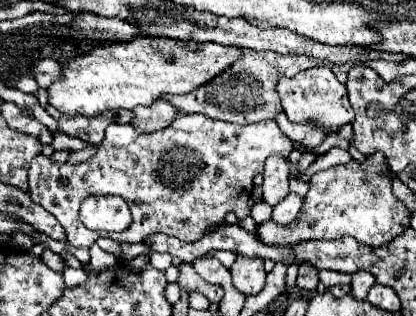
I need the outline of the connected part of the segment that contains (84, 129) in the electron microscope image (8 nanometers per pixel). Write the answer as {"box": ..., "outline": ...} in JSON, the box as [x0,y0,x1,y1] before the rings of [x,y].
{"box":[46,106,134,144],"outline":[[[48,106],[46,108],[50,116],[58,118],[58,130],[68,134],[68,136],[74,136],[74,138],[80,138],[88,144],[100,144],[102,142],[102,136],[104,136],[104,130],[114,124],[114,122],[120,122],[120,124],[126,124],[126,122],[132,122],[132,116],[134,112],[132,110],[106,110],[102,114],[96,114],[92,118],[88,116],[68,116],[68,114],[60,114],[54,106]]]}

